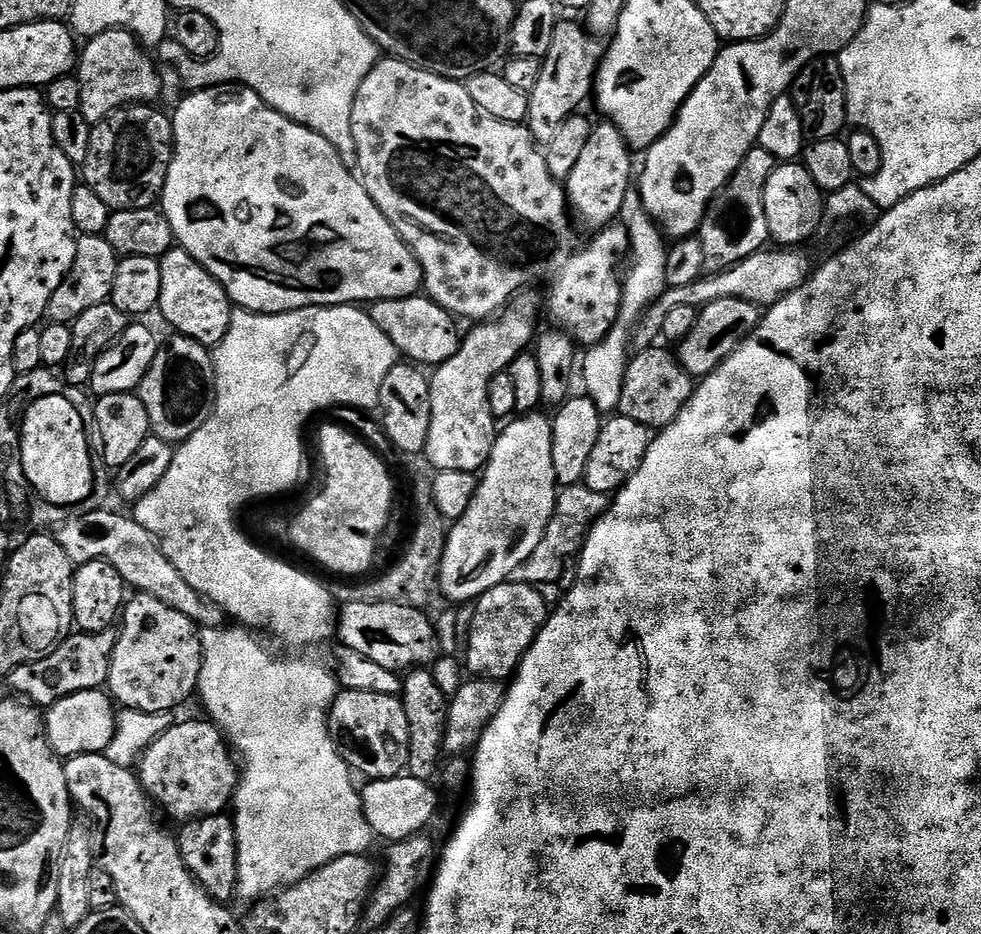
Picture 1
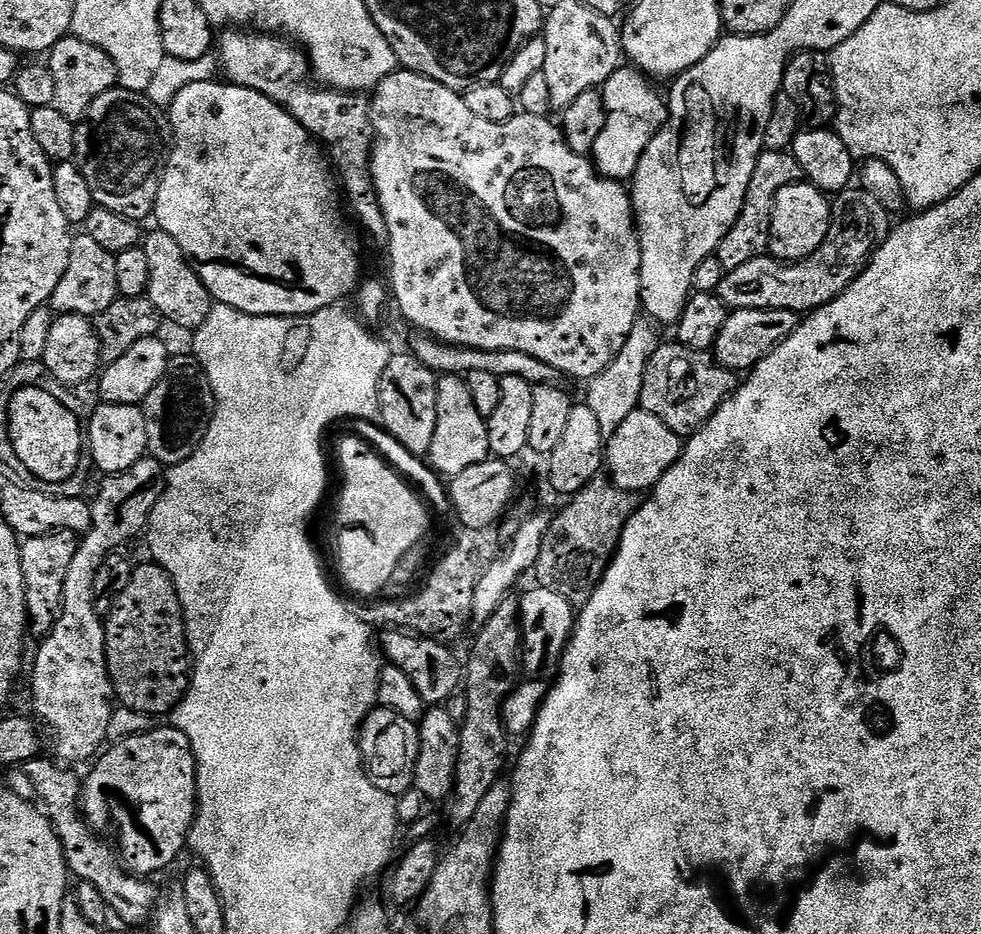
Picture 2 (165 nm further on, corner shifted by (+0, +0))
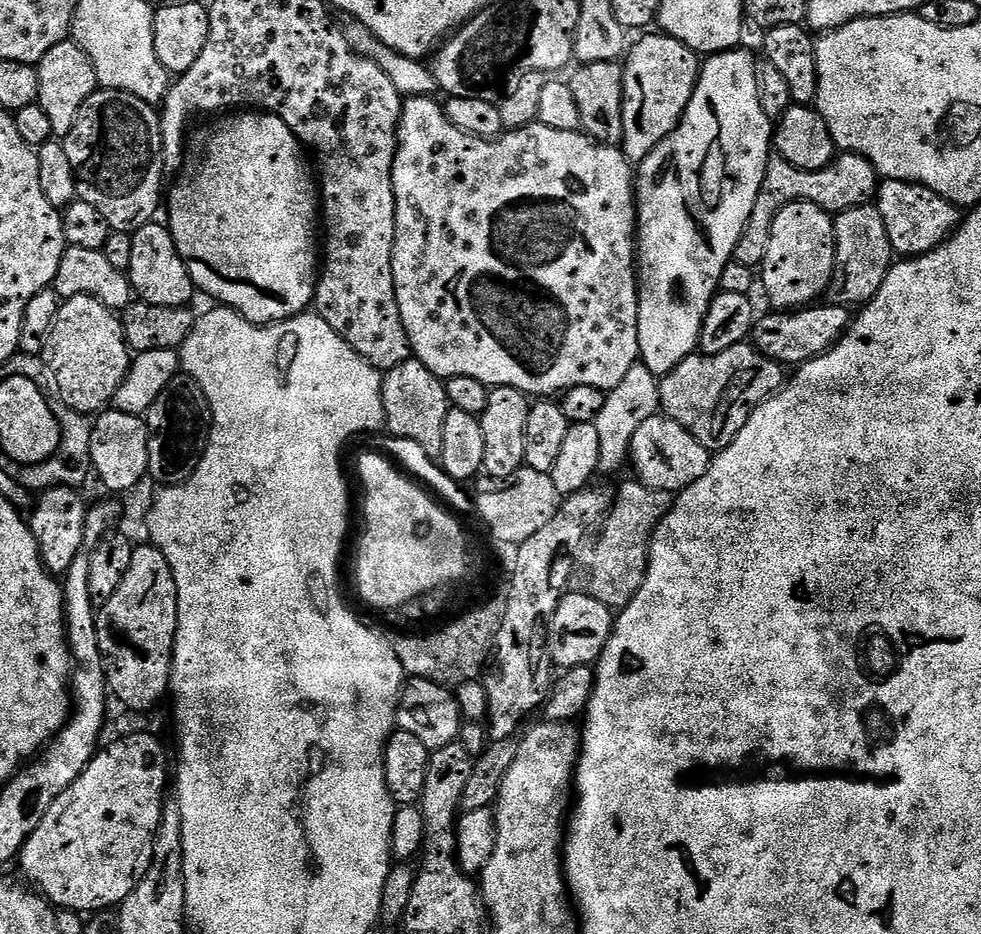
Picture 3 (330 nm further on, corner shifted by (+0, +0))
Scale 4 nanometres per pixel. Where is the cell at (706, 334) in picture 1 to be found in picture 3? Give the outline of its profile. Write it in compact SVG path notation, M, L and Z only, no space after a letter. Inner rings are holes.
M825 304L825 308L805 306L796 311L772 310L769 311L769 316L761 315L754 329L754 347L781 366L799 366L824 352L829 352L848 331L850 312L847 307L839 304Z

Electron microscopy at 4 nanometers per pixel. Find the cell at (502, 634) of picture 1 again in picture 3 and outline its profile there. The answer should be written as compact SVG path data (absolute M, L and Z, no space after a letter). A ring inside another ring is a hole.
M579 590L565 592L564 597L558 602L558 610L548 622L548 649L553 665L560 670L595 665L606 642L612 637L613 623L613 609L598 602L598 598L590 598Z

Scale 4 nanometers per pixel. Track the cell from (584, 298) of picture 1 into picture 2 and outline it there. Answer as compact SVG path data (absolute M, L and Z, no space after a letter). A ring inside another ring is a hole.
M397 70L386 78L382 78L380 85L374 89L370 96L372 106L372 186L378 194L378 202L382 206L382 214L386 218L386 245L388 244L388 264L392 267L392 280L390 279L390 296L400 307L400 312L416 327L420 334L433 336L435 340L445 340L447 344L457 344L463 348L477 348L478 350L522 350L522 354L530 354L530 358L538 358L538 362L546 362L546 366L554 366L565 377L573 376L576 380L589 382L596 375L601 374L610 366L612 360L618 358L619 351L626 345L632 329L642 316L640 303L640 271L642 270L642 254L640 253L640 233L636 231L636 217L632 211L632 197L629 189L621 181L607 180L596 170L588 156L580 156L570 148L566 142L563 131L551 124L548 116L525 116L517 114L506 122L486 122L486 118L478 118L478 114L470 111L466 106L463 95L453 88L442 86L442 82L434 82L417 72Z

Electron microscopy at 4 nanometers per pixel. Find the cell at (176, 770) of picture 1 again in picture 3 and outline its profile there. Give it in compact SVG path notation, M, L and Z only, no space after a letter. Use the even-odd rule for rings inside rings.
M143 732L133 736L120 736L109 748L101 747L86 766L86 770L82 770L80 777L66 790L62 790L62 794L58 794L58 798L54 798L54 806L50 806L50 810L46 810L46 818L42 818L42 822L38 822L38 830L34 830L34 834L30 834L30 838L26 838L26 842L20 847L18 865L20 864L21 870L24 871L25 877L23 876L23 879L29 885L39 889L44 899L57 909L69 908L81 914L99 914L105 910L115 909L123 904L126 897L138 886L138 882L142 882L142 878L146 878L146 874L154 862L154 848L160 823L164 817L166 803L164 795L167 792L169 795L170 764L168 768L168 752L156 734Z

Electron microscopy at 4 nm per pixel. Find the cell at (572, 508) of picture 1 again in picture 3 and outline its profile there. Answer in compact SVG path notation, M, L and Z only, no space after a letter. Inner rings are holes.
M629 479L629 484L624 484L615 493L612 507L605 516L602 527L599 529L600 537L592 544L592 549L584 556L576 576L574 572L574 584L579 591L586 593L590 598L598 598L598 602L608 605L613 610L619 610L627 606L638 594L642 582L648 573L648 553L652 551L652 536L656 533L656 527L660 520L674 503L674 496L671 492L647 488L639 480Z

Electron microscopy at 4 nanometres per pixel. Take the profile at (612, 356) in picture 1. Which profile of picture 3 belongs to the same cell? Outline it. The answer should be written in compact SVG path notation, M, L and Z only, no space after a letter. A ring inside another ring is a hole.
M642 362L631 368L626 378L605 395L602 410L594 421L598 436L601 439L601 453L598 460L599 477L616 473L629 459L633 436L636 435L642 423L659 413L660 385L659 379Z

